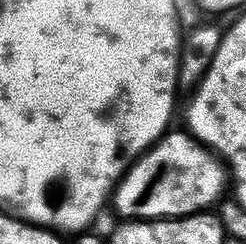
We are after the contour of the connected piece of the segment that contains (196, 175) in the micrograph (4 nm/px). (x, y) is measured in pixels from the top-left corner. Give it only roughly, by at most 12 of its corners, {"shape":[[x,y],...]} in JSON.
{"shape":[[187,132],[160,138],[116,187],[124,219],[211,210],[225,162]]}

